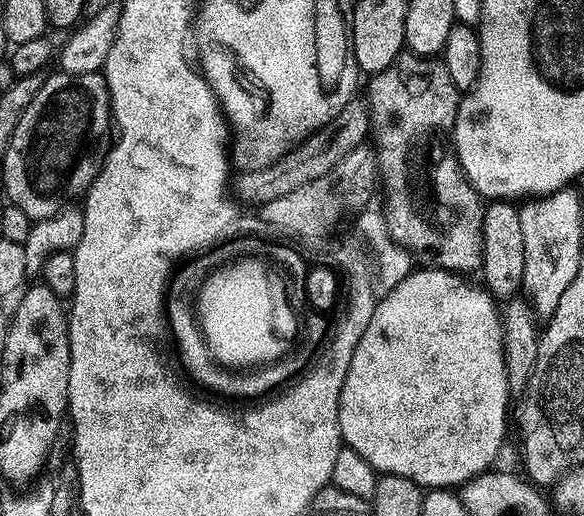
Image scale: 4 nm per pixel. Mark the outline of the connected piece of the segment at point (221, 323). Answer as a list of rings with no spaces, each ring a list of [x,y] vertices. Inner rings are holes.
[[[235,264],[235,268],[223,268],[219,276],[211,276],[211,280],[207,280],[207,288],[203,288],[203,300],[199,300],[199,316],[203,316],[203,328],[207,328],[205,338],[208,349],[215,360],[220,360],[220,365],[238,370],[242,364],[267,360],[267,357],[279,355],[279,352],[296,343],[301,320],[295,317],[295,308],[291,305],[293,296],[287,292],[284,284],[279,284],[279,278],[271,276],[263,264]]]

